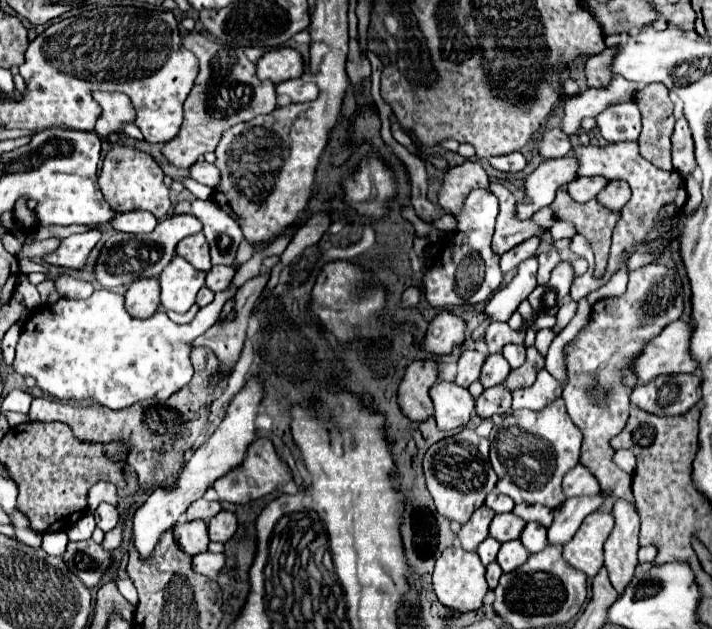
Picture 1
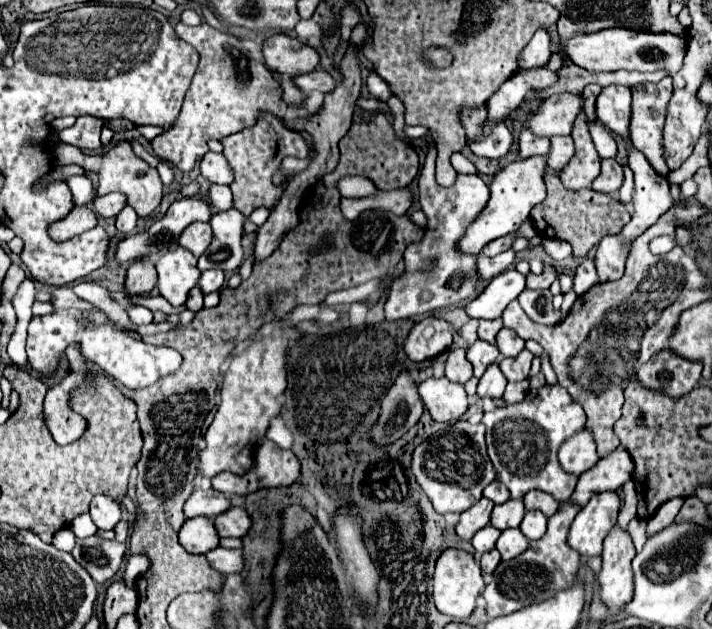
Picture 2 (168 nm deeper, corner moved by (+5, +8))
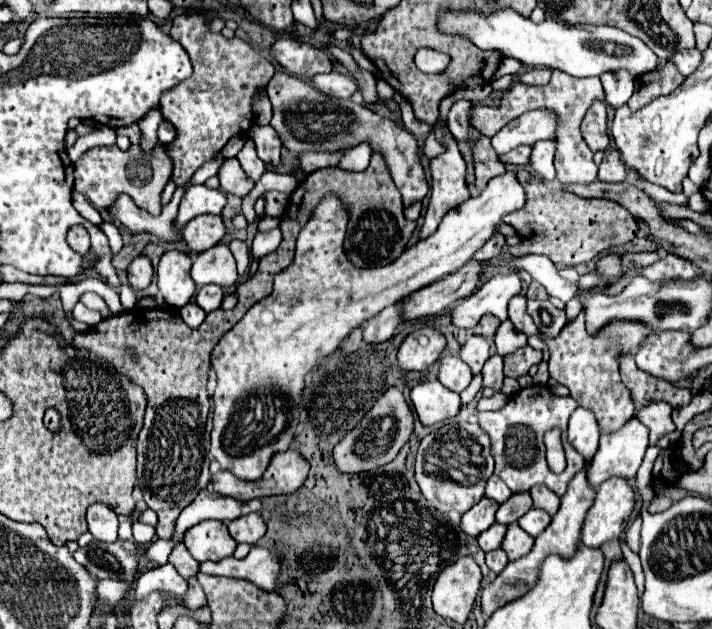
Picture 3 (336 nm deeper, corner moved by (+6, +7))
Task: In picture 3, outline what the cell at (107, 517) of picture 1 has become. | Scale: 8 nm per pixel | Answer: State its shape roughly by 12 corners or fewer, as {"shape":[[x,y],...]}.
{"shape":[[105,504],[87,510],[87,526],[99,542],[117,540],[119,518]]}

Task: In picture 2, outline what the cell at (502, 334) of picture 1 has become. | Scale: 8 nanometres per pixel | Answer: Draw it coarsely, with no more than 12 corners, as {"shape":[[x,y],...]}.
{"shape":[[502,319],[480,321],[478,337],[496,343]]}

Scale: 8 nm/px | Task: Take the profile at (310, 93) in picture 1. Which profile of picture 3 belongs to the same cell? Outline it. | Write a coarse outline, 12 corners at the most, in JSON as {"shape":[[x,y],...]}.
{"shape":[[339,72],[315,76],[323,94],[351,98],[359,90],[351,76]]}

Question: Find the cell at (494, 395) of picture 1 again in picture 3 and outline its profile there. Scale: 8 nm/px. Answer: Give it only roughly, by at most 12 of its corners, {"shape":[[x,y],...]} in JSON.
{"shape":[[493,354],[483,366],[483,386],[501,390],[503,356]]}

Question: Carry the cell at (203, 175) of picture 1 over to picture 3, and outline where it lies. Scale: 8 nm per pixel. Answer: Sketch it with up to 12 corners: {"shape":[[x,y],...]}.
{"shape":[[235,158],[219,170],[221,190],[241,198],[255,182]]}

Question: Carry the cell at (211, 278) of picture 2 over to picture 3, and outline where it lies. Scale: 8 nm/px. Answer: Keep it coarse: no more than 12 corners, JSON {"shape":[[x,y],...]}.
{"shape":[[215,284],[199,288],[195,304],[205,312],[221,308],[223,290]]}

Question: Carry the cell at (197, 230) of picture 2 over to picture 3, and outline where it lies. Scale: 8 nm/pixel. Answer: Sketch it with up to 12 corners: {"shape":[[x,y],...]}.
{"shape":[[221,216],[189,220],[183,240],[195,254],[225,236]]}

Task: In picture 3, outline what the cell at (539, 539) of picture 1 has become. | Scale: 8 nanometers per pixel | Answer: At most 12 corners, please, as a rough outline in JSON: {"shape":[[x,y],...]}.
{"shape":[[531,508],[519,526],[539,536],[551,522],[545,510]]}

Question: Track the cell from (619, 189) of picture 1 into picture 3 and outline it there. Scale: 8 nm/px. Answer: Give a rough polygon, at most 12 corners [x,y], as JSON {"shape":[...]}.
{"shape":[[617,148],[605,150],[599,180],[623,182],[625,164]]}

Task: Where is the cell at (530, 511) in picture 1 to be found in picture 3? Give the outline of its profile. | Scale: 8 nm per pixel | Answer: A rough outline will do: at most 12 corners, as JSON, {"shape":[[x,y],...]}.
{"shape":[[545,486],[531,488],[533,506],[555,514],[559,496]]}

